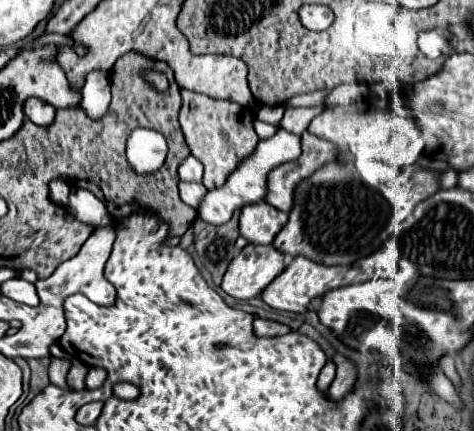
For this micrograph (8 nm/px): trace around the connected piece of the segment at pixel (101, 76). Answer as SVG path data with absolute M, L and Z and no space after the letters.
M94 70L94 74L86 76L86 84L82 88L80 106L86 110L90 118L100 118L106 114L110 104L110 72Z

